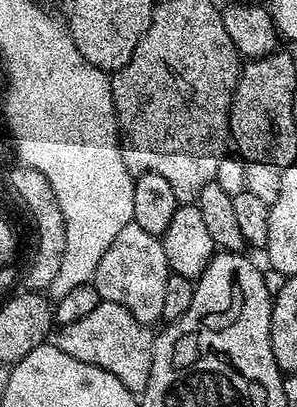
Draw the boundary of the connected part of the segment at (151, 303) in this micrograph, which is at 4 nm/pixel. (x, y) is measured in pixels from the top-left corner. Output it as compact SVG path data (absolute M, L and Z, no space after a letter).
M132 223L122 228L120 235L112 239L112 247L104 251L104 259L100 259L94 272L92 289L99 293L97 296L101 300L120 303L120 307L128 307L140 323L153 326L154 321L162 321L164 290L170 274L170 264L164 255L161 240L148 235L144 227Z

